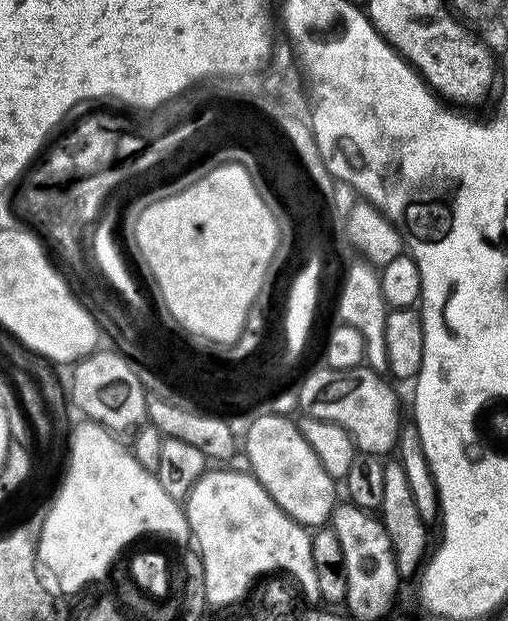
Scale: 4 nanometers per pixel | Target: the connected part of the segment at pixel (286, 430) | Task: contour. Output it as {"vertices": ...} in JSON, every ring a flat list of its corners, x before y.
{"vertices":[[263,414,251,422,247,435,241,438,242,453,247,453,250,473,273,496,273,500,297,524,308,528,323,528,330,523,331,514,335,511,336,479,321,468,317,452,305,444,298,425,290,422,283,414]]}

